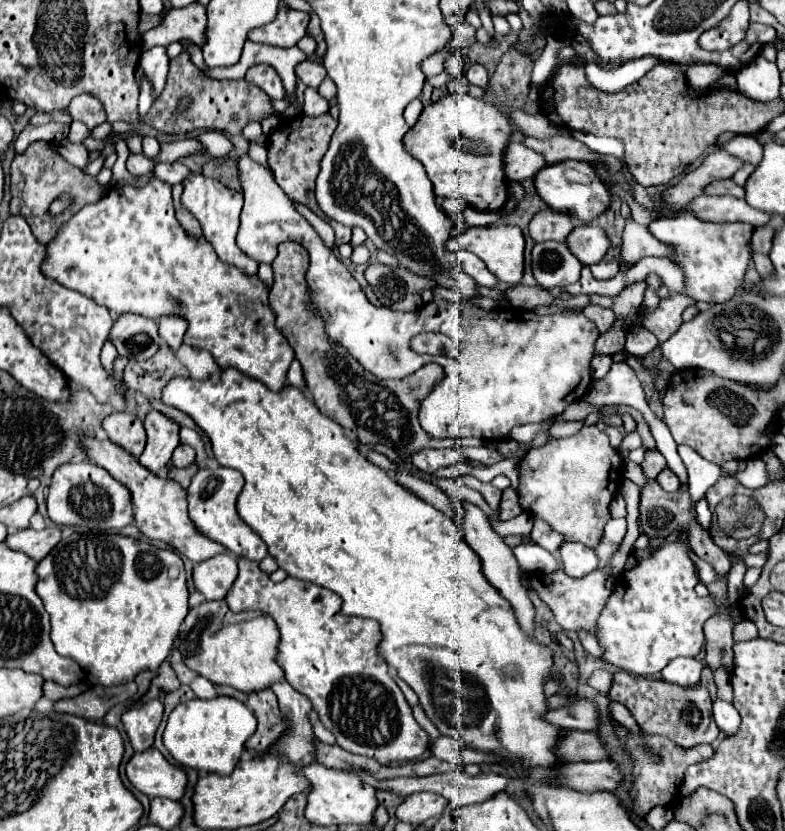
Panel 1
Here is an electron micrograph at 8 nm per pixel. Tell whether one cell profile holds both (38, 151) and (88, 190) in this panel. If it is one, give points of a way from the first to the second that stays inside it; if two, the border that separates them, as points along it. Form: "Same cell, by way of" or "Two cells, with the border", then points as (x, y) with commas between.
Same cell, by way of (58, 161)

